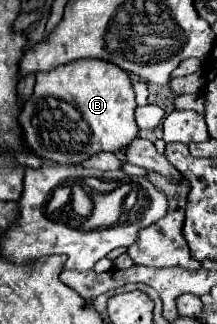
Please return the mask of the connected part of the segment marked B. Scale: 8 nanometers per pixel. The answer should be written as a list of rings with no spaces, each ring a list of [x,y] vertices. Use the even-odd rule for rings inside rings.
[[[76,60],[36,76],[34,94],[24,104],[18,124],[34,156],[56,164],[82,164],[98,152],[124,152],[138,138],[134,108],[134,90],[124,70],[104,60]]]

